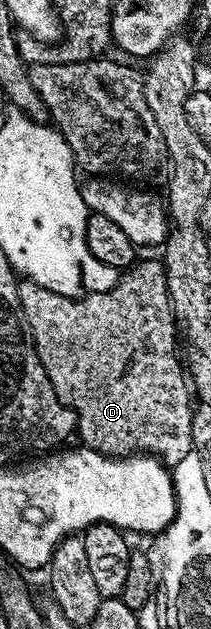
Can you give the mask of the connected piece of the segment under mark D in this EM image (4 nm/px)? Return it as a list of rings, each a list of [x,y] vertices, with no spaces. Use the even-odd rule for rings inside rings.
[[[160,260],[140,261],[118,280],[114,289],[105,293],[64,297],[28,279],[18,284],[17,290],[29,329],[33,332],[37,354],[51,379],[51,387],[55,387],[55,395],[77,416],[75,433],[78,438],[81,436],[80,444],[118,459],[152,455],[172,467],[183,459],[183,455],[194,452],[195,405],[182,358],[181,361],[177,358],[179,325],[169,301],[164,264]]]

